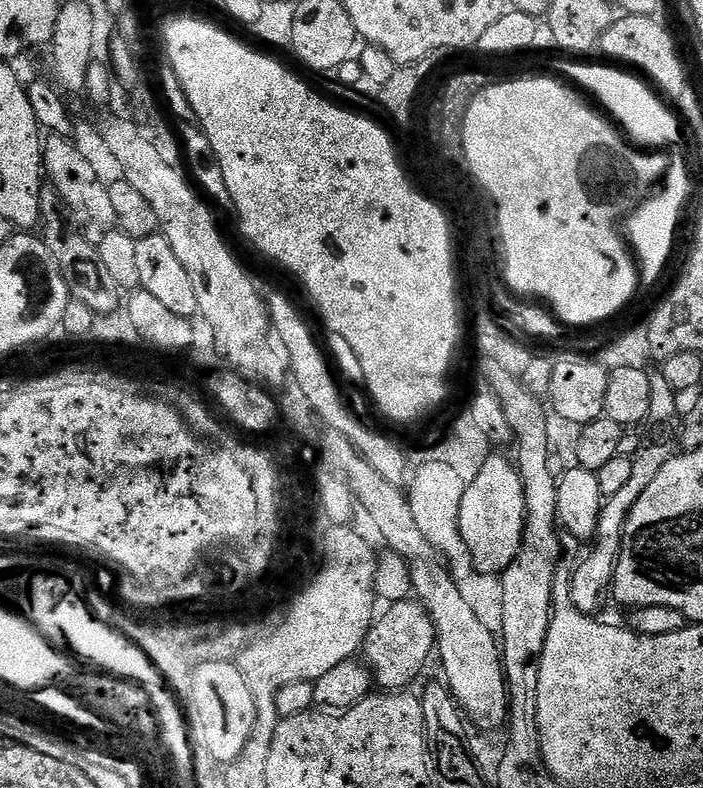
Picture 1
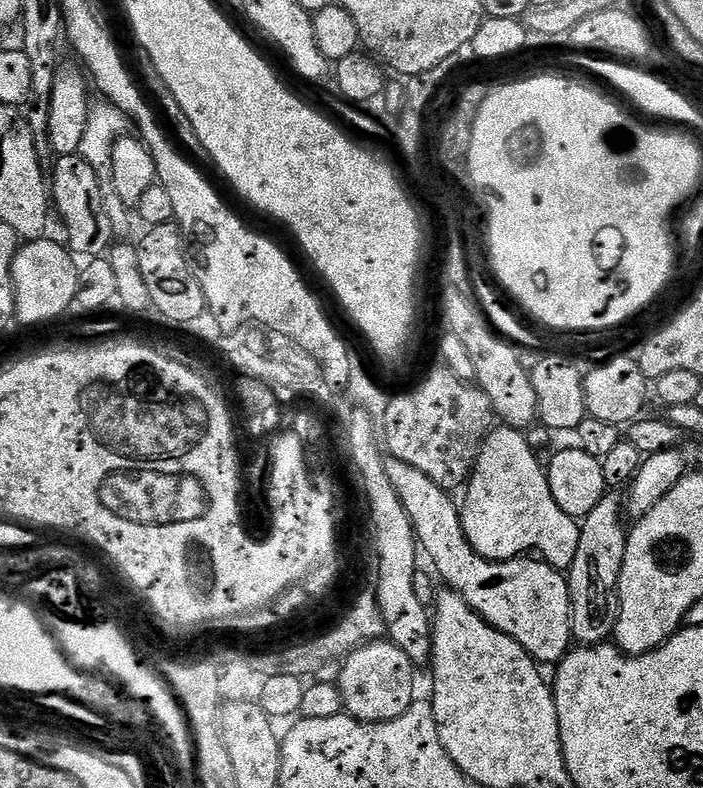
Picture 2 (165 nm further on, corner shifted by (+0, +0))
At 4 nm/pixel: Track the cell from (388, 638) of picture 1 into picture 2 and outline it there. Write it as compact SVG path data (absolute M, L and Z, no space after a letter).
M388 638L378 639L355 649L343 659L336 685L340 691L343 709L347 715L364 723L390 722L402 714L417 699L417 665L398 645Z

